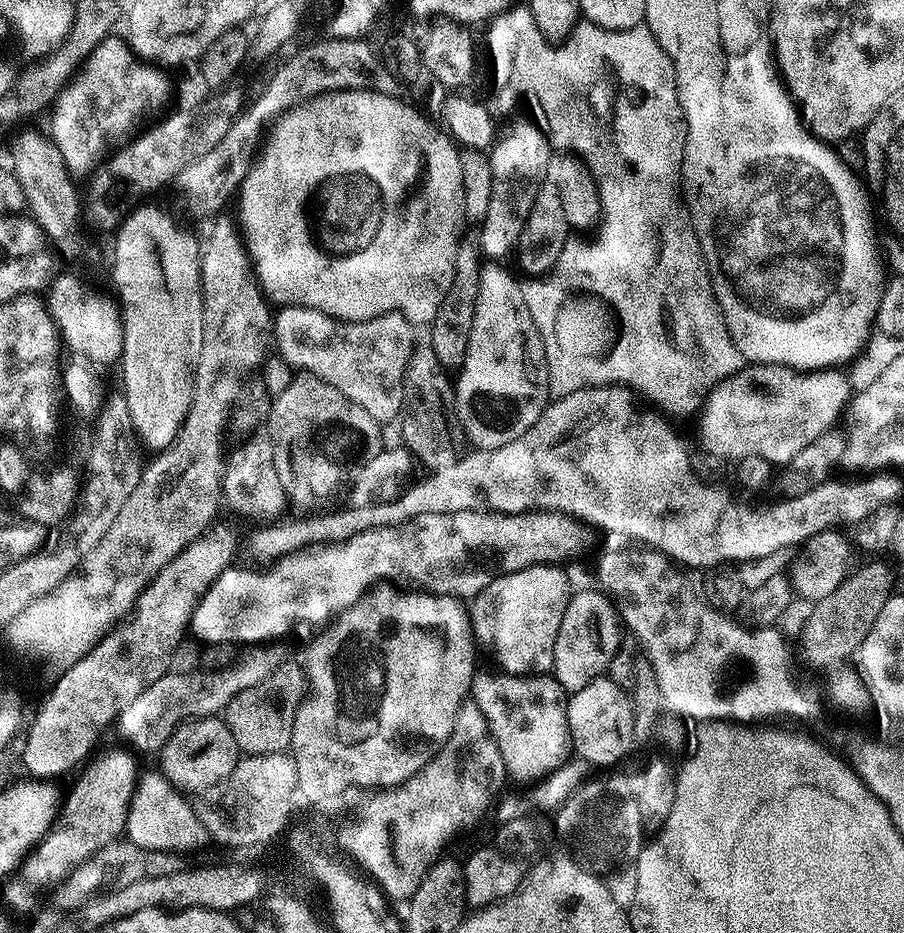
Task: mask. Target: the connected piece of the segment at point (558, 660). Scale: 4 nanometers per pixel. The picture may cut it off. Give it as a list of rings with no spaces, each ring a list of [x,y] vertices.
[[[595,591],[580,592],[577,596],[575,593],[569,599],[566,614],[562,614],[562,626],[558,626],[558,638],[550,653],[551,675],[568,694],[582,690],[582,686],[597,676],[605,675],[614,654],[622,648],[622,621],[617,609],[603,591]]]

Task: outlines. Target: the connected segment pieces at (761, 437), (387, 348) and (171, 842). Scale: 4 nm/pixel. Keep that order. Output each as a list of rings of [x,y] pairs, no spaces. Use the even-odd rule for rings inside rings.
[[[756,364],[737,372],[727,380],[721,380],[707,393],[709,396],[704,404],[704,421],[700,424],[700,444],[704,447],[701,449],[708,456],[724,462],[764,458],[773,466],[790,465],[796,454],[804,447],[817,443],[820,440],[819,436],[835,422],[836,415],[845,411],[854,388],[849,383],[849,377],[840,372],[843,371],[839,367],[802,372],[794,368],[785,368],[783,364]]]
[[[284,306],[274,316],[274,344],[280,347],[277,349],[284,361],[292,365],[293,369],[314,374],[334,386],[334,390],[338,390],[350,402],[362,406],[362,410],[366,410],[366,414],[370,414],[370,418],[374,418],[381,426],[387,426],[396,415],[397,419],[406,404],[406,373],[414,347],[412,331],[413,325],[399,314],[345,322],[313,308]]]
[[[163,772],[139,773],[136,789],[132,801],[128,803],[128,822],[126,825],[127,839],[133,840],[136,845],[143,848],[145,844],[156,844],[156,824],[160,824],[160,832],[164,832],[164,846],[156,844],[154,850],[163,852],[187,853],[187,848],[195,844],[205,843],[206,833],[200,821],[197,809],[187,795],[169,782]]]

